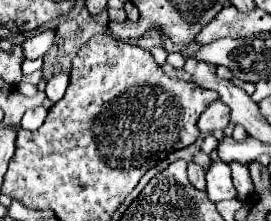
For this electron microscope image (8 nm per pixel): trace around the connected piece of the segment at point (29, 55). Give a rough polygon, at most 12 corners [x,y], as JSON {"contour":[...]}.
{"contour":[[55,29],[23,43],[25,59],[43,57],[55,41]]}

